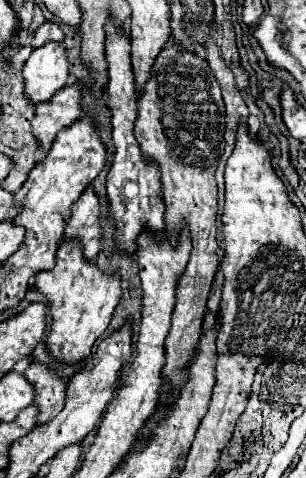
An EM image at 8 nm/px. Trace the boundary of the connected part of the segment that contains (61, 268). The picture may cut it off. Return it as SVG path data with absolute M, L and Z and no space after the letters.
M65 239L57 249L55 267L37 273L35 287L47 295L51 301L51 331L47 337L47 347L53 357L65 363L79 363L89 357L93 343L107 329L111 315L121 299L121 277L117 273L109 275L95 263L83 257L83 245L75 239Z

